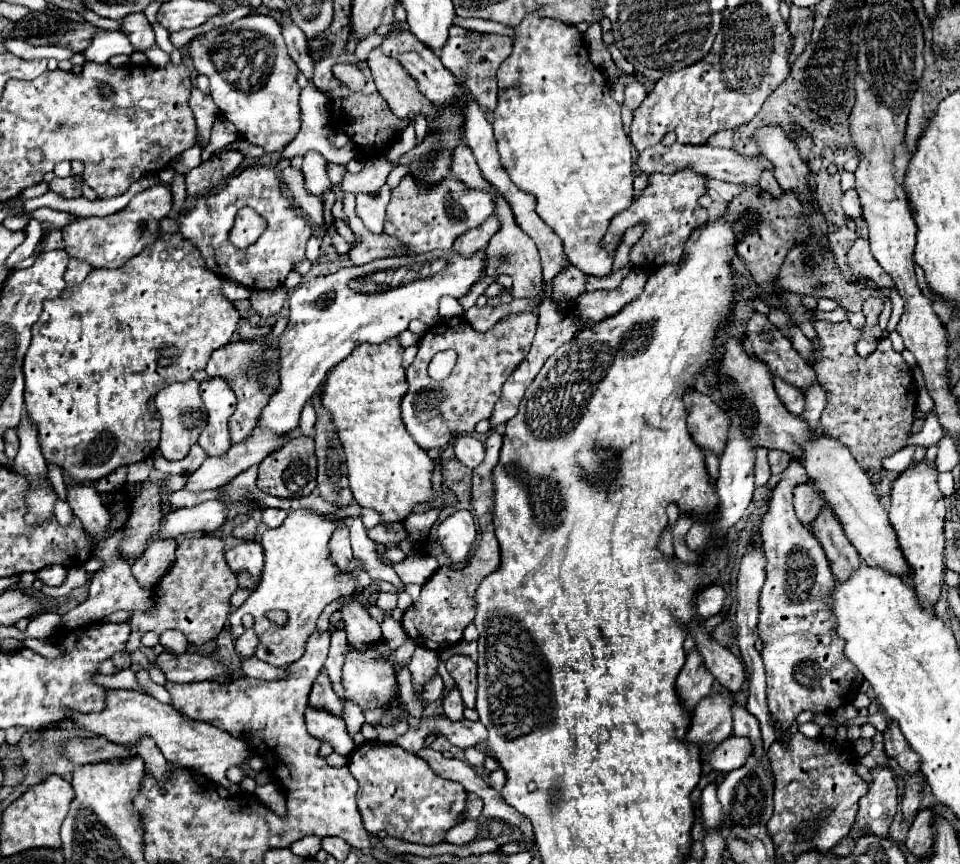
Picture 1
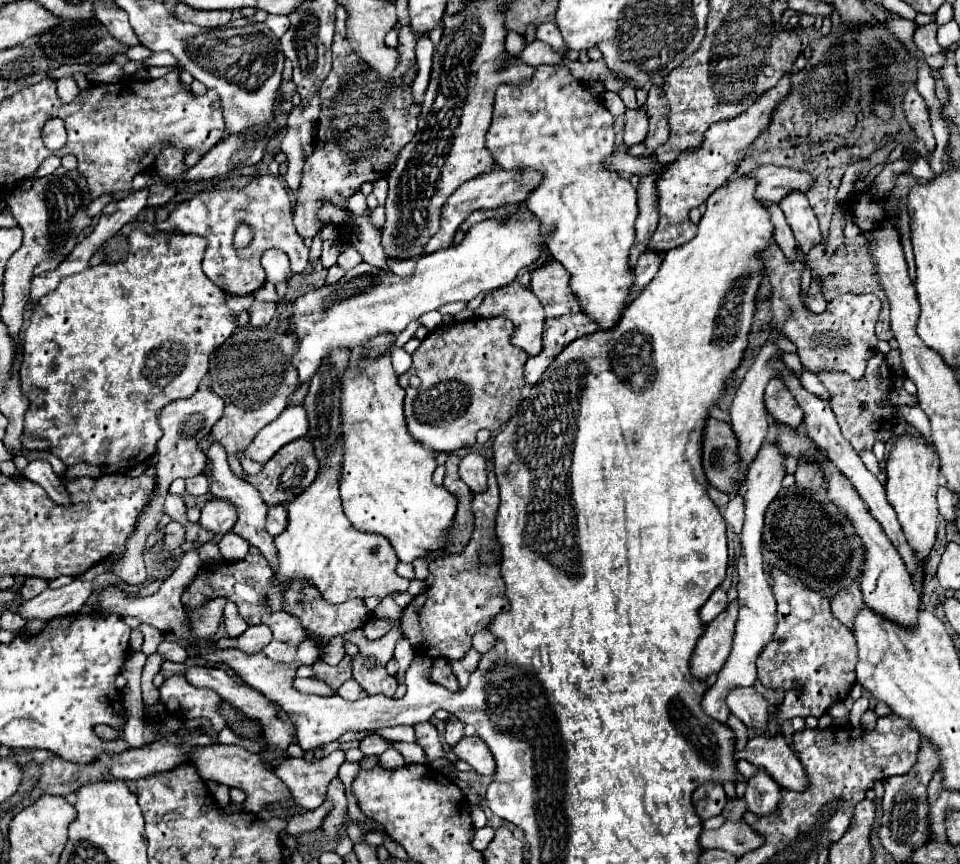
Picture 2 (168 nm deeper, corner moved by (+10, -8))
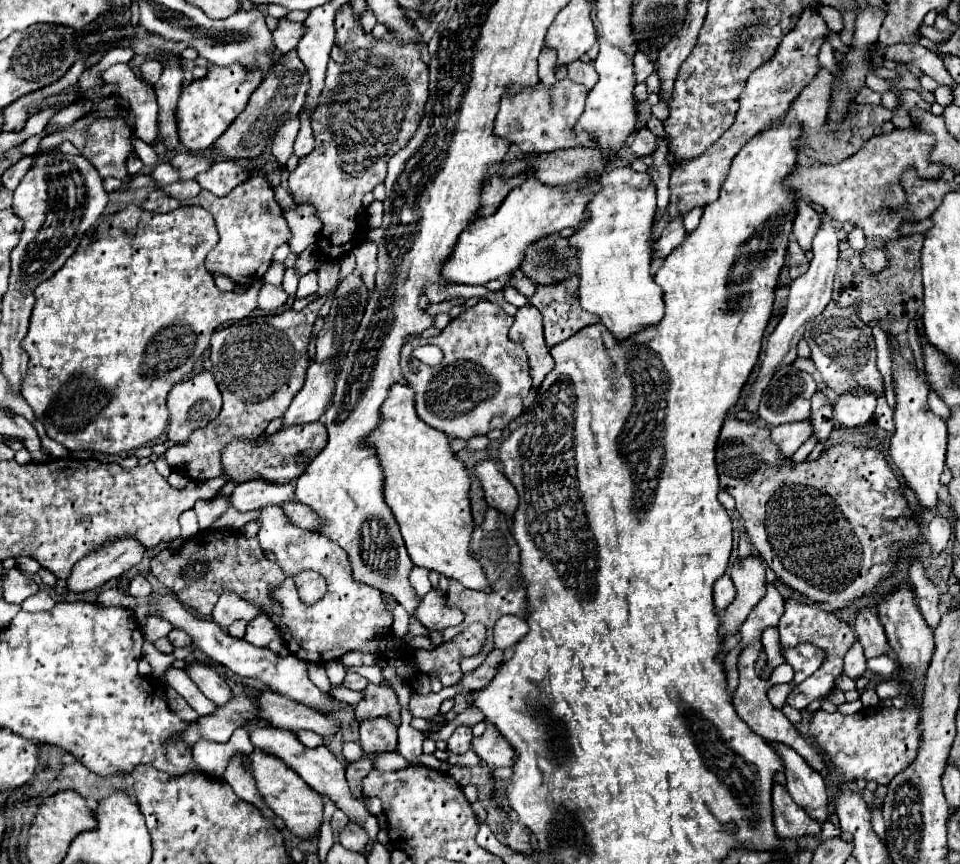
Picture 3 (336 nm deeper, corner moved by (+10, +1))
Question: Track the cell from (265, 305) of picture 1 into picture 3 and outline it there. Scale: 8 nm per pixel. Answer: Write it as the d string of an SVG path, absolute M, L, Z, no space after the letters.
M264 283L258 295L258 309L262 309L264 313L274 313L278 307L282 307L286 303L288 295L282 291L282 287L274 287L270 283Z

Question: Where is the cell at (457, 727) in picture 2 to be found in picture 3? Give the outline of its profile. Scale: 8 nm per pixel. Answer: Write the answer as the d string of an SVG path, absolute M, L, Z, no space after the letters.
M458 725L456 731L452 733L452 737L446 741L448 751L466 753L470 749L470 741L472 741L472 729L468 725Z

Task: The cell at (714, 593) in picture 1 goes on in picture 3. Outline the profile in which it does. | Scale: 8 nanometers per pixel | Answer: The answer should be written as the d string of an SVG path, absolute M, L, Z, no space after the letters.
M722 575L716 583L714 583L714 607L718 613L722 613L734 599L736 595L736 589L734 589L734 583L730 579L730 575Z

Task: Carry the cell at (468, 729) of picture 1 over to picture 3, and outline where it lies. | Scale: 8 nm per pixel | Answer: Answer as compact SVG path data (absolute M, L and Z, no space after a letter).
M490 723L486 725L486 731L480 737L472 739L472 749L482 759L482 763L488 765L490 769L510 767L516 757L512 747L506 743L506 739L502 739L498 729L494 729L494 725Z

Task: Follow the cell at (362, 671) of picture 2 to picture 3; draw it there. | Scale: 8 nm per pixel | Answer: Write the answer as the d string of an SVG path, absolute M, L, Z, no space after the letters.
M370 683L362 693L364 693L364 699L354 709L356 723L362 723L370 717L382 717L382 715L390 715L396 723L400 723L398 699L394 689L388 683L382 683L382 685Z

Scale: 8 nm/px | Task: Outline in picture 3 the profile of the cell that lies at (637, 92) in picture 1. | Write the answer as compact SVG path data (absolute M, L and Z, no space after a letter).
M640 127L638 131L634 131L632 141L630 141L630 149L640 157L640 155L650 155L656 149L656 137L654 133L650 133L648 127Z

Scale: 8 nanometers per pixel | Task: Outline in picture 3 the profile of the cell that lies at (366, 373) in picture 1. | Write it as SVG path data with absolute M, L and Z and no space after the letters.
M404 383L390 385L390 393L382 403L382 417L378 421L378 429L366 435L362 443L374 447L374 451L378 453L378 461L384 473L384 501L394 513L394 519L398 521L398 527L402 531L412 563L418 567L434 569L446 577L452 577L468 589L486 589L488 587L486 575L480 563L474 561L468 553L470 533L474 529L472 515L470 515L470 499L468 499L470 477L464 469L464 463L460 463L454 457L454 453L448 449L448 437L442 431L428 427L416 415L414 389L410 385L404 385Z

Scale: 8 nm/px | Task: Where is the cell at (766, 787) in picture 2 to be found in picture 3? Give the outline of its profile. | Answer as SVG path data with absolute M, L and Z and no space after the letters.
M772 785L772 813L774 827L780 837L800 837L800 835L818 835L820 823L808 817L808 813L794 803L784 785Z

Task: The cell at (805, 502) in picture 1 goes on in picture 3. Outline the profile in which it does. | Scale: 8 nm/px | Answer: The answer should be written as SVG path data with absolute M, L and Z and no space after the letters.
M814 393L812 397L812 411L810 411L810 425L812 425L812 437L818 439L818 443L824 443L832 435L834 419L832 419L832 405L822 393Z

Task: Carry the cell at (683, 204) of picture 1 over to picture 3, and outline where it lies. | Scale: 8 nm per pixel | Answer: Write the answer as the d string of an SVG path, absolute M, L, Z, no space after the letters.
M806 9L802 13L798 25L790 33L786 33L786 37L782 39L776 55L748 77L746 89L742 91L742 95L738 99L740 107L738 107L734 125L714 145L710 145L710 149L706 149L706 153L702 153L702 157L684 161L672 169L672 175L670 175L670 191L672 193L670 193L670 203L668 203L668 215L670 215L668 219L670 221L684 217L696 205L708 205L710 201L718 199L720 185L726 179L730 163L738 155L738 151L752 137L756 137L762 129L768 129L774 121L784 117L790 103L798 97L798 93L820 71L816 57L818 57L818 49L820 49L826 35L828 35L828 27L826 27L824 19Z

